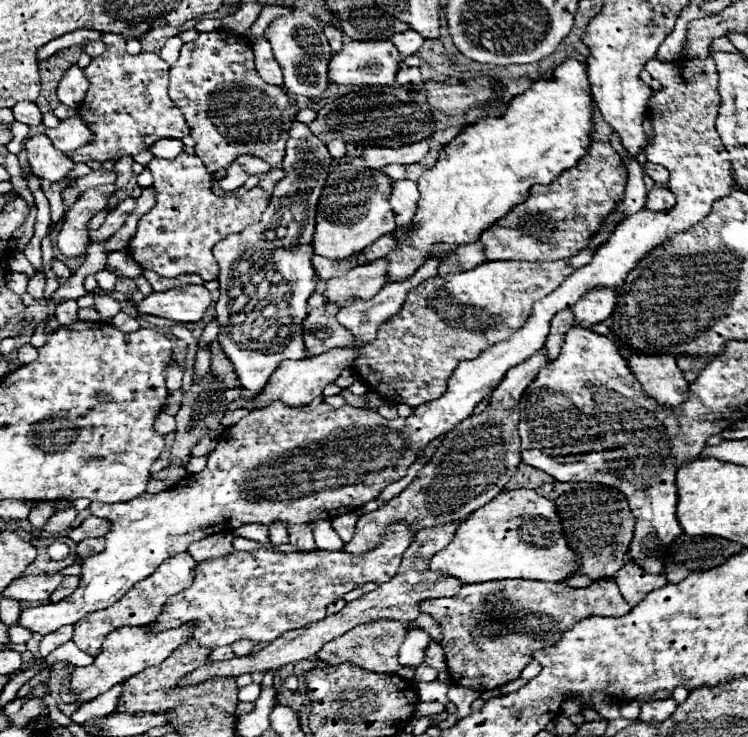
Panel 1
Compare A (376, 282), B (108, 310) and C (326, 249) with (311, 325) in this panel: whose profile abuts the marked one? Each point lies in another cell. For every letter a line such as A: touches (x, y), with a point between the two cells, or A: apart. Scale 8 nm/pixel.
A: touches (333, 304)
B: apart
C: apart

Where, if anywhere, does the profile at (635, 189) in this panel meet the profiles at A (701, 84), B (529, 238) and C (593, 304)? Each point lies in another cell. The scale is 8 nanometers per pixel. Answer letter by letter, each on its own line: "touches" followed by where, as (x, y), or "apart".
A: touches (636, 212)
B: touches (625, 185)
C: apart

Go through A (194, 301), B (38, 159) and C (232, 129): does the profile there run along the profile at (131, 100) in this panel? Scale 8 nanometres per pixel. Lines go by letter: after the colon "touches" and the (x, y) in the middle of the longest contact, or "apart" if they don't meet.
A: apart
B: touches (70, 158)
C: touches (176, 104)

